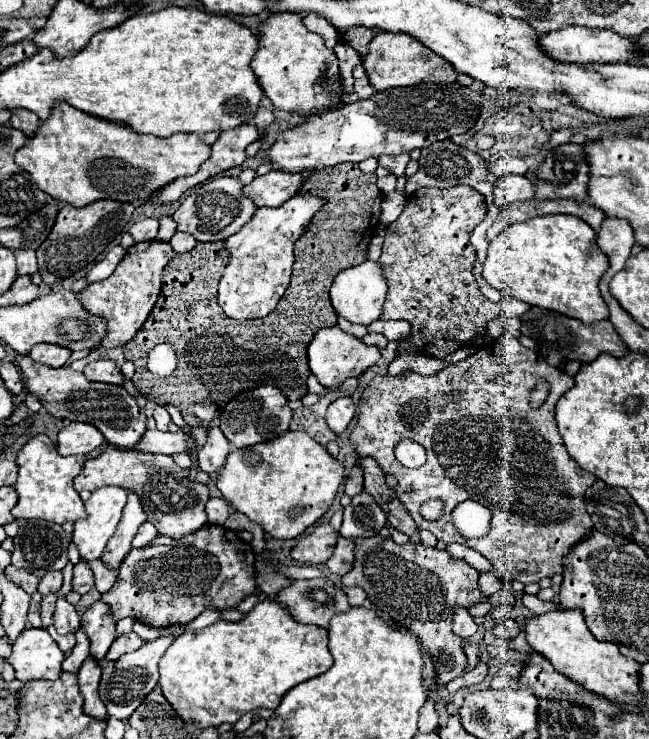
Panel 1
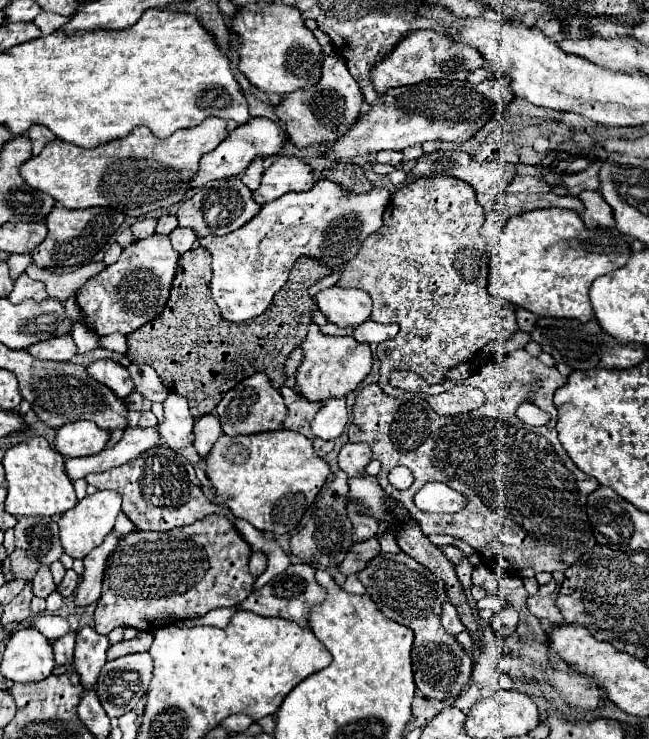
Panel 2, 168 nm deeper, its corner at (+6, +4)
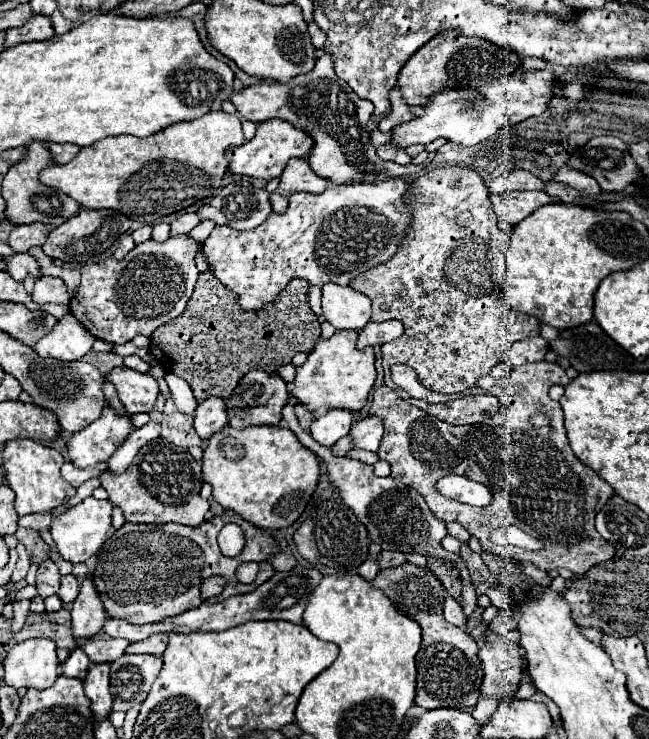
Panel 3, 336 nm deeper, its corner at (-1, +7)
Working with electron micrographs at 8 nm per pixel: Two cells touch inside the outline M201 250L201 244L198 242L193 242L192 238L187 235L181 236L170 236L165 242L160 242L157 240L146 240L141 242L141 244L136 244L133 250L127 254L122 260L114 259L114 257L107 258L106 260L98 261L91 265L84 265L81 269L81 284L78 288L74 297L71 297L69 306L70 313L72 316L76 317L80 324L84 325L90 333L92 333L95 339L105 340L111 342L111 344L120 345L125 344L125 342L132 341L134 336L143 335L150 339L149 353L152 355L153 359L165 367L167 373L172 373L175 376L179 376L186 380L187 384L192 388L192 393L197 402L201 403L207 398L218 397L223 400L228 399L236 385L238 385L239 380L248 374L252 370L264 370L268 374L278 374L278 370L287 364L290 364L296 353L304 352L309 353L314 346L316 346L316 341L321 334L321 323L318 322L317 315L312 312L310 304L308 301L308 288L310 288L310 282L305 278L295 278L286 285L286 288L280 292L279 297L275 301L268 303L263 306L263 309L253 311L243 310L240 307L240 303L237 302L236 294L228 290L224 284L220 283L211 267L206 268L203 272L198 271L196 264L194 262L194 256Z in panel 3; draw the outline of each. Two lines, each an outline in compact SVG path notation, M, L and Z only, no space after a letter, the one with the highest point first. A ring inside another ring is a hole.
M187 235L170 236L165 242L150 239L136 244L122 260L110 257L96 264L84 265L81 269L80 287L69 302L70 313L94 335L95 339L111 344L125 344L138 335L150 337L156 328L171 322L186 309L186 303L191 298L199 276L194 262L194 256L199 250L201 244L193 242Z
M211 267L199 273L191 298L186 303L186 309L177 318L173 318L149 337L149 353L153 359L165 367L167 373L172 373L186 380L192 388L197 402L207 398L218 397L228 399L239 380L252 370L264 370L268 374L278 374L278 370L290 364L296 353L309 353L321 334L321 323L317 315L312 312L308 301L310 282L305 278L295 278L286 285L275 301L263 306L263 309L253 311L243 310L237 302L236 294L220 283Z

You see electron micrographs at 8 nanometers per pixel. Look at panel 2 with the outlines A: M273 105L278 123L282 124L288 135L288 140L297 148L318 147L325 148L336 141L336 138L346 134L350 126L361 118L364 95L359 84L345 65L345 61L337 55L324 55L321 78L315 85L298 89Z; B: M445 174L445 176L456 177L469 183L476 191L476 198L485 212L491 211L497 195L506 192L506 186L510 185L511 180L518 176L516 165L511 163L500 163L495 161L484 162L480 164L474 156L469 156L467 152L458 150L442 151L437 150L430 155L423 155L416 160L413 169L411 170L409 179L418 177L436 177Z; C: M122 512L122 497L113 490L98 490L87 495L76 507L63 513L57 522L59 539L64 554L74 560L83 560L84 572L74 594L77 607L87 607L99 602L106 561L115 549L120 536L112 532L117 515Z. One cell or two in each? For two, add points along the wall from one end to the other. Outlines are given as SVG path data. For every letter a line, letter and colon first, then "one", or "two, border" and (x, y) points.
A: one
B: one
C: two, border (111, 531), (96, 546), (81, 559)

